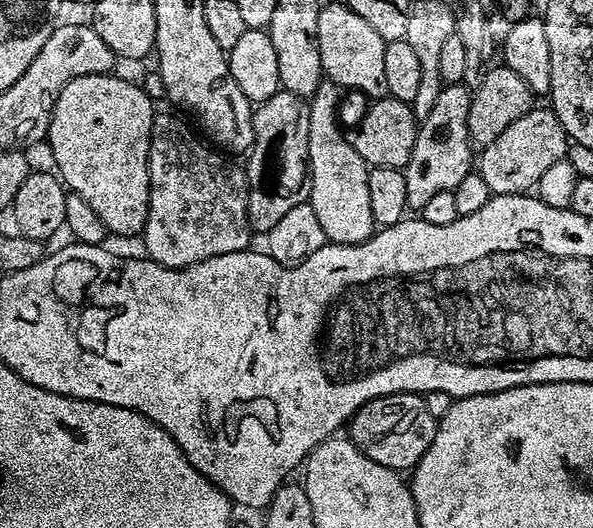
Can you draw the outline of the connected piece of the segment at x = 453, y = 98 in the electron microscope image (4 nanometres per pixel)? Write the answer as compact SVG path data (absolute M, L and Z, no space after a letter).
M461 83L445 85L439 99L436 100L436 105L432 107L432 112L429 113L428 118L420 122L416 144L412 148L412 156L404 168L406 176L404 184L408 191L408 207L411 211L422 211L424 204L428 204L428 199L431 196L436 196L440 192L454 190L456 184L460 184L460 180L472 172L472 154L470 158L472 145L468 130L470 99L471 91L465 85Z

